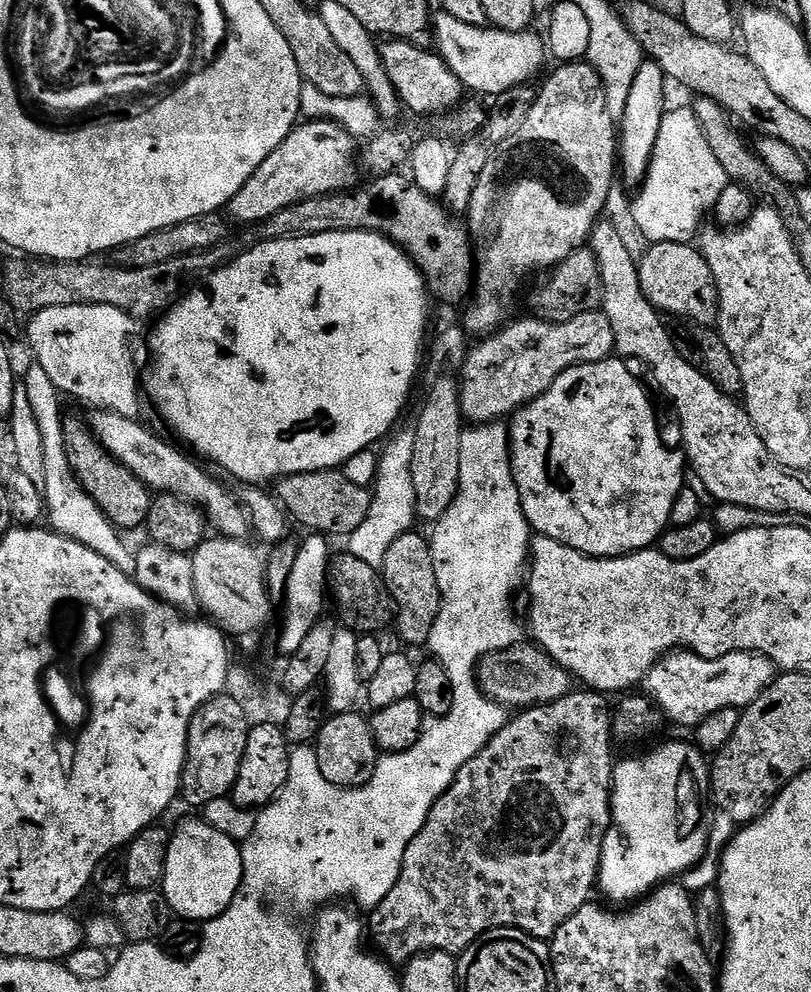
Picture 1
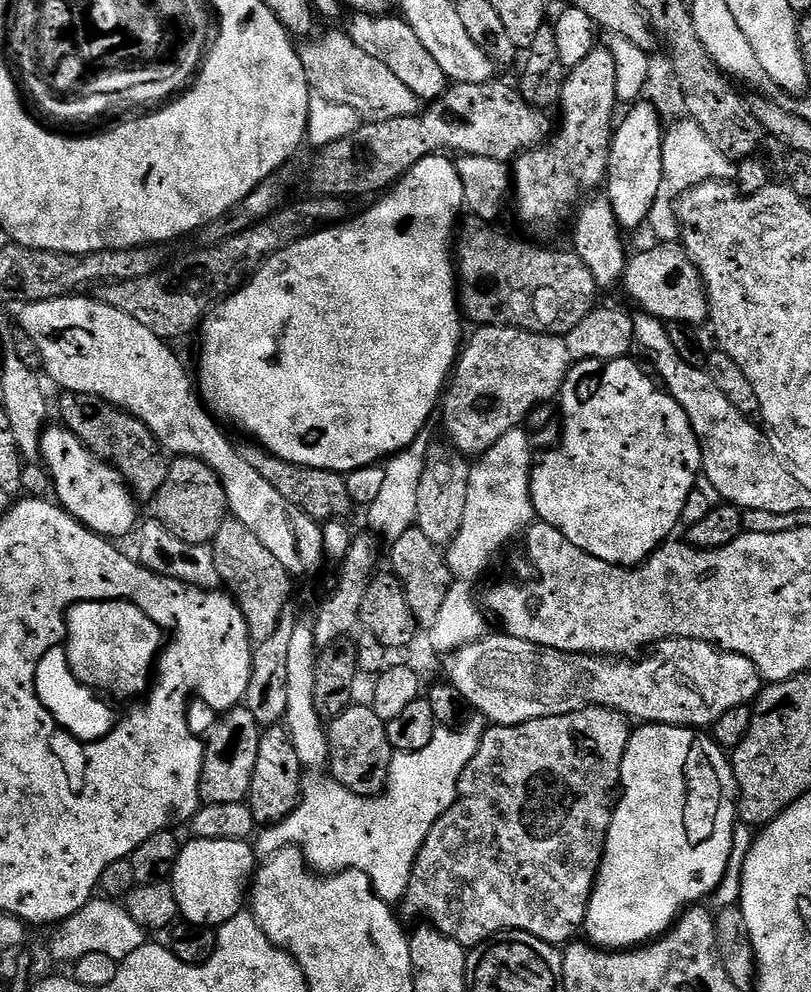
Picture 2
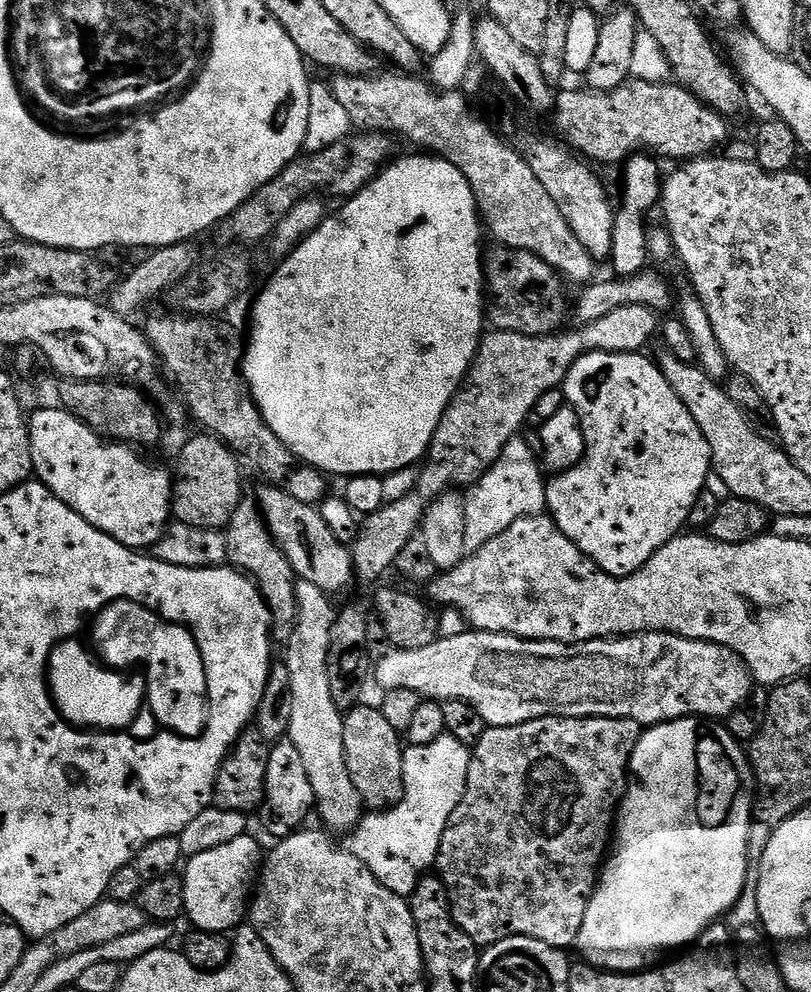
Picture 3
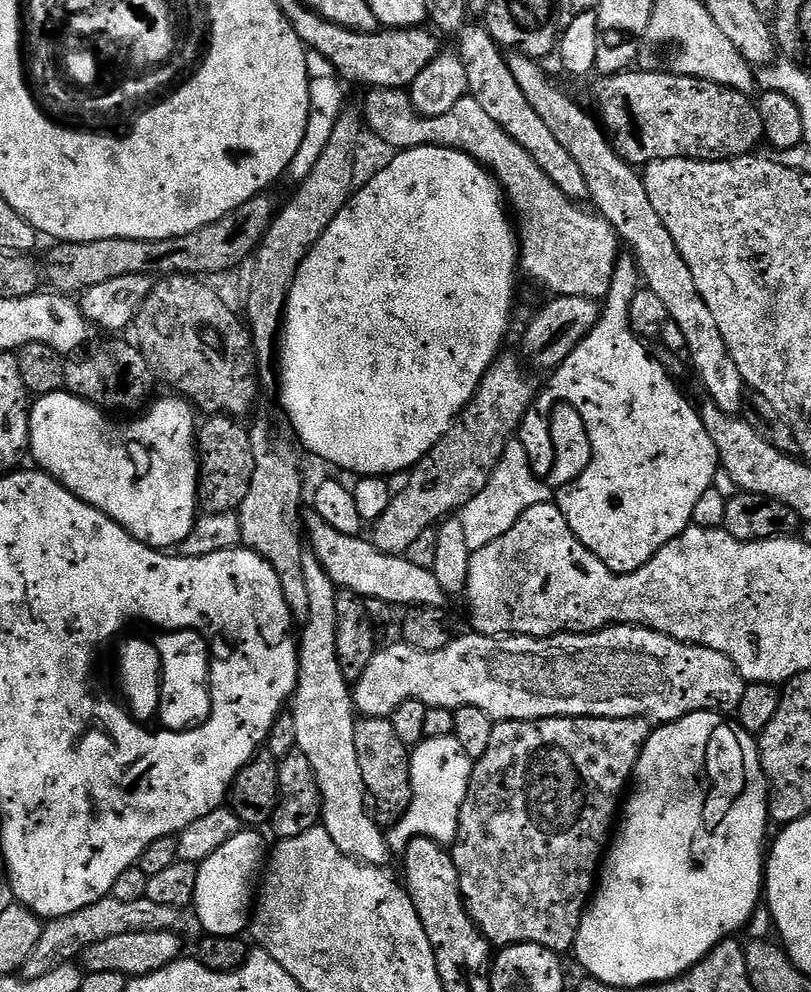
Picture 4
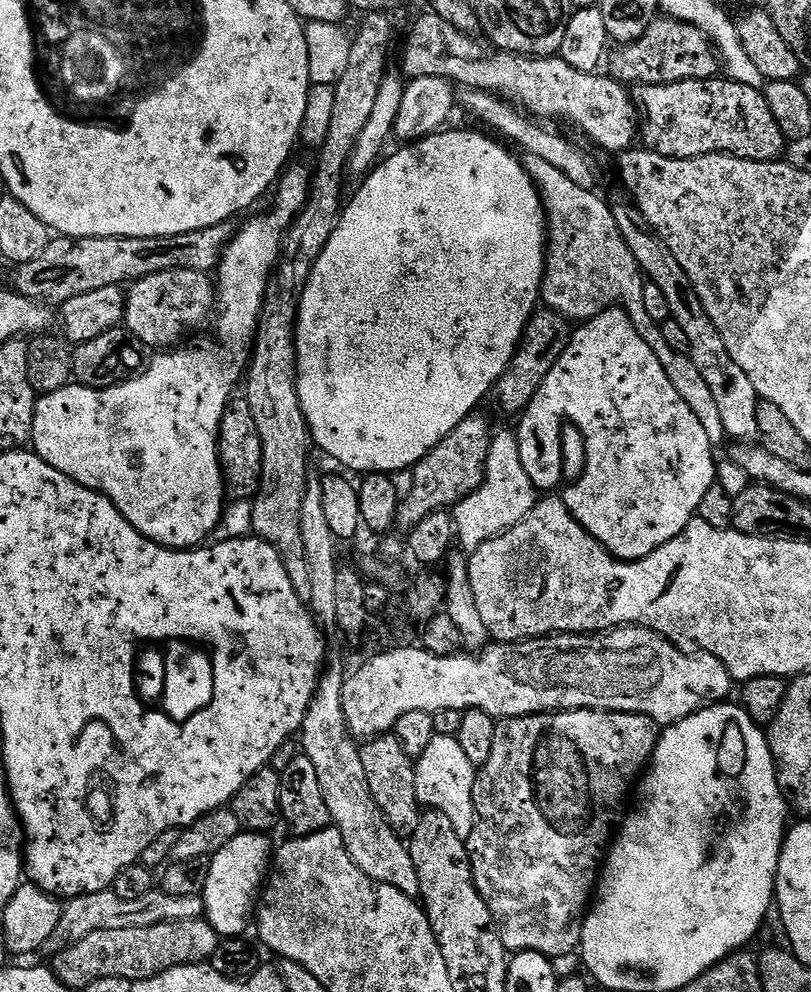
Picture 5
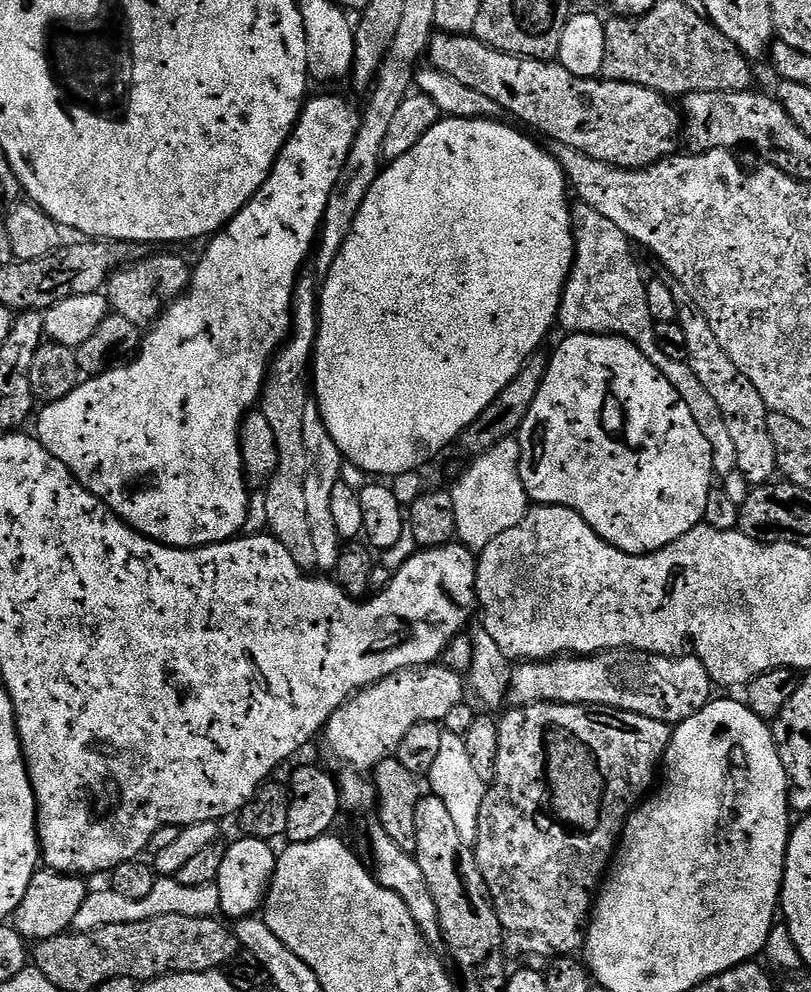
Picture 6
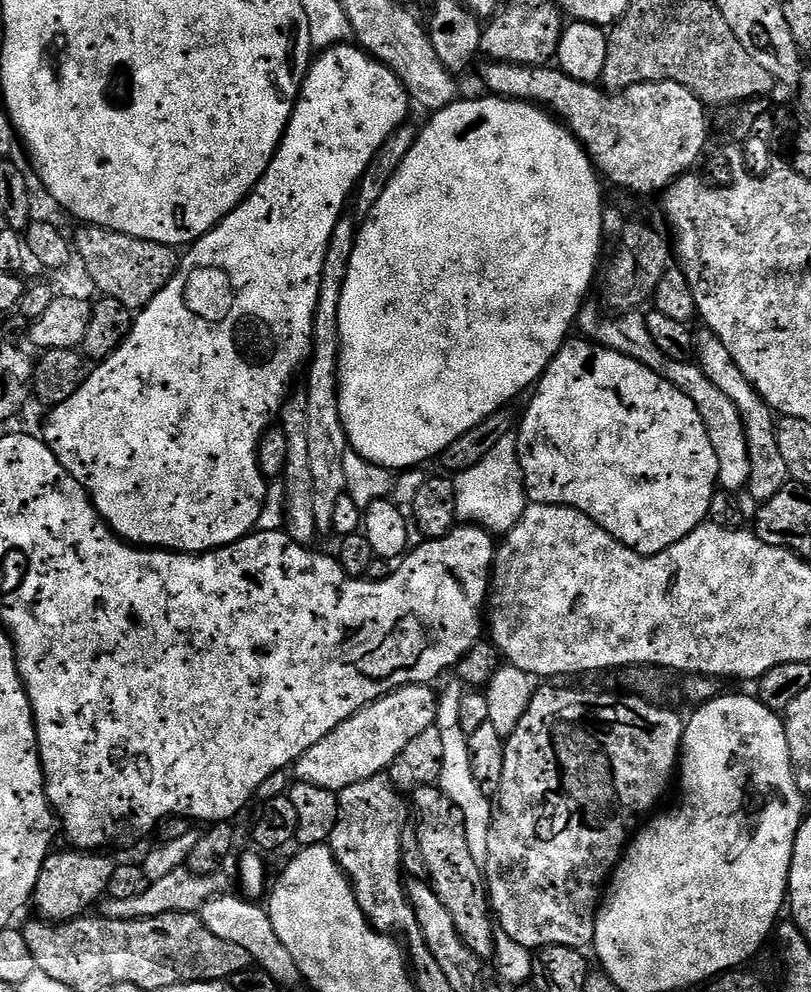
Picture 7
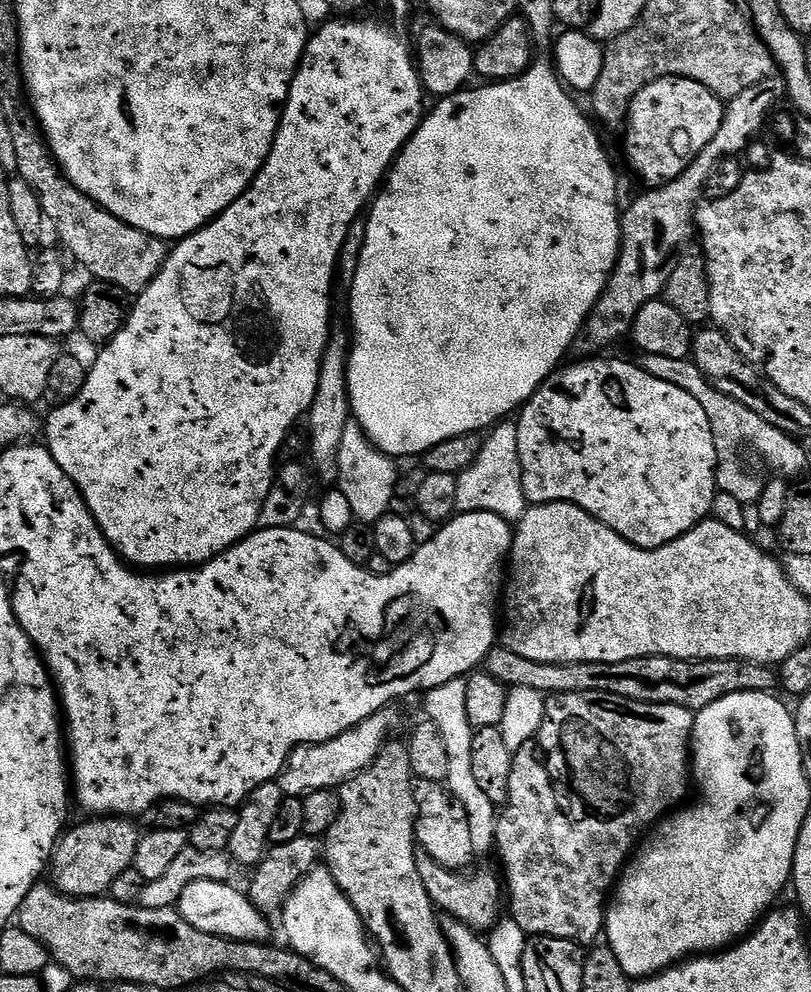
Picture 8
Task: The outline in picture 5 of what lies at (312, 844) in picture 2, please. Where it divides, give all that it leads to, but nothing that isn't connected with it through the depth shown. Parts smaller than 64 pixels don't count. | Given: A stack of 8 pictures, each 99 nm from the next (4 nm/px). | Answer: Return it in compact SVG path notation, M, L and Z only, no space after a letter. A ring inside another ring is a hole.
M436 735L434 742L430 742L426 754L422 754L420 759L415 761L415 766L416 789L421 805L425 809L441 812L446 818L450 818L454 834L458 834L458 838L466 842L474 830L476 821L474 786L478 770L470 762L470 758L466 758L462 746L458 746L456 737Z

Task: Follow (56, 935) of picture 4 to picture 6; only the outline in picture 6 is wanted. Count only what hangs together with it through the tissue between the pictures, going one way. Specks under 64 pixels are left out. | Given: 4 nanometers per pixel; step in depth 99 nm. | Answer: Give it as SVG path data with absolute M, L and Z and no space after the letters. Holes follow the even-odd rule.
M160 876L154 882L154 890L146 898L126 898L110 886L89 891L86 902L82 902L78 915L74 917L71 931L89 932L102 930L102 926L122 926L130 922L146 922L166 914L182 914L182 918L215 917L220 912L220 891L216 883L206 886L182 886L171 876Z

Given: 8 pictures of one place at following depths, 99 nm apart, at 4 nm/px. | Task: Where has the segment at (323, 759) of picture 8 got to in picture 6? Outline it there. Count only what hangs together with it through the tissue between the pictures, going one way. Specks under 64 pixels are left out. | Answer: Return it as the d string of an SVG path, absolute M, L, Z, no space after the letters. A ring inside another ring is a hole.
M439 663L422 668L403 668L376 684L355 692L347 702L338 706L338 710L334 710L334 714L324 725L322 741L328 747L329 754L334 759L341 760L349 769L371 770L395 753L402 738L410 734L410 726L418 726L418 722L442 722L446 714L450 714L451 708L465 703L464 688L466 692L465 677L461 673L451 672Z

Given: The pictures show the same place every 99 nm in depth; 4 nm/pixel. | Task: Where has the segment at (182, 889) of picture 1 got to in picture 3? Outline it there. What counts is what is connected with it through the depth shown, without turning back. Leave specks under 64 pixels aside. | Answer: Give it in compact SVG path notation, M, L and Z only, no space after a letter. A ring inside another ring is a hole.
M252 834L234 838L234 842L206 850L204 854L187 857L182 868L184 916L192 923L191 927L225 934L241 927L245 923L261 867L260 844Z

